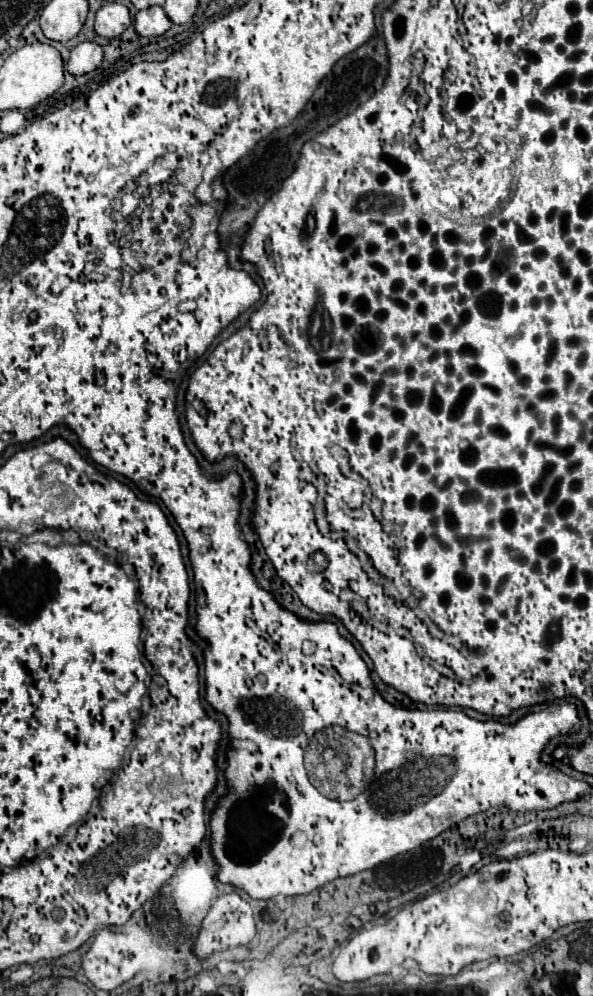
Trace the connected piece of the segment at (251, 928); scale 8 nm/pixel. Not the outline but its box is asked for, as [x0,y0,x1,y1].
[194,894,256,958]

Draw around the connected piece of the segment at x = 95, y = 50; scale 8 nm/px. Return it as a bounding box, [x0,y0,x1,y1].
[68,42,104,76]

